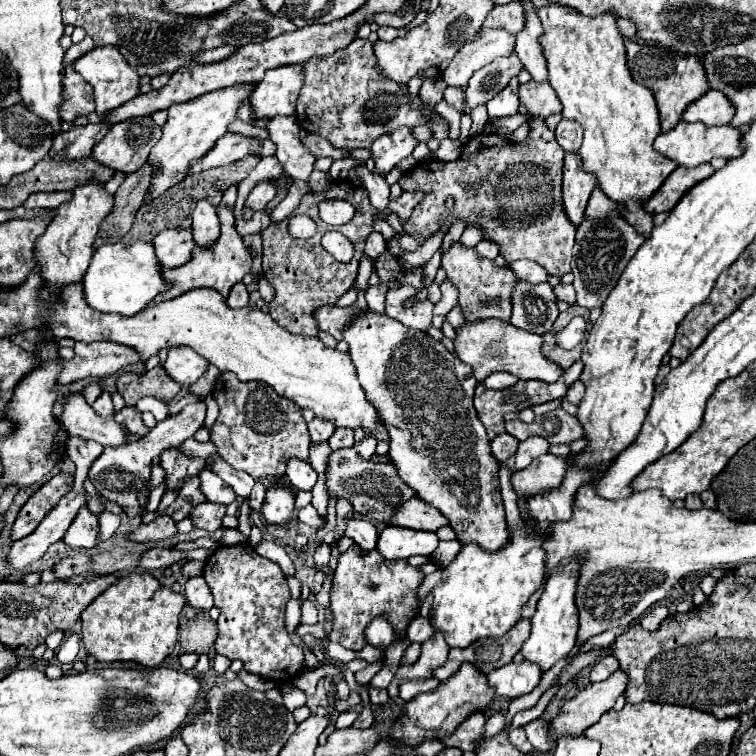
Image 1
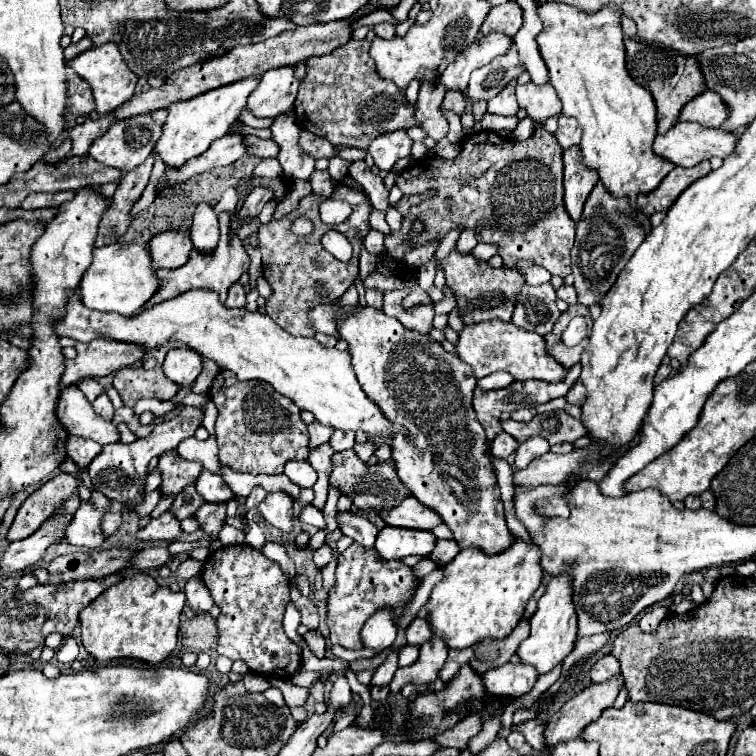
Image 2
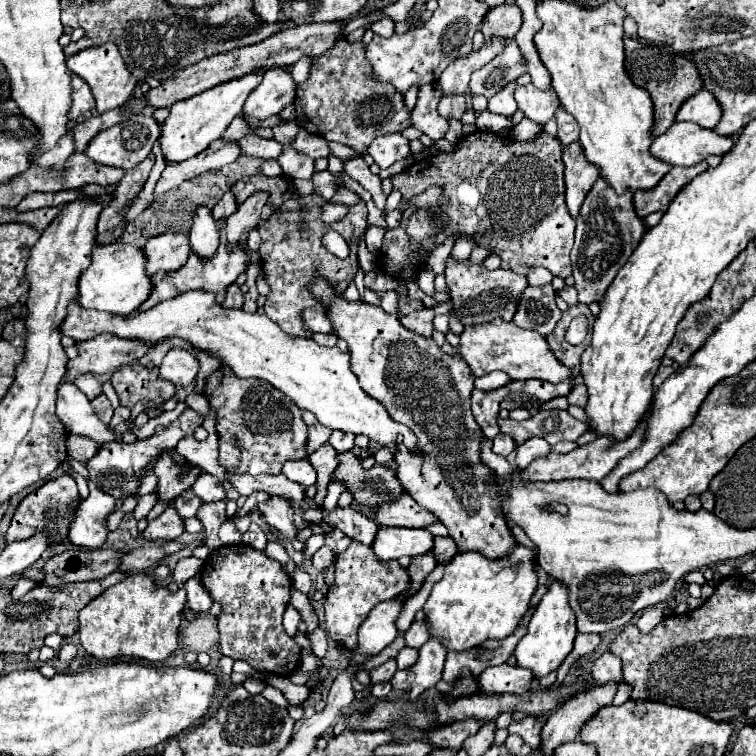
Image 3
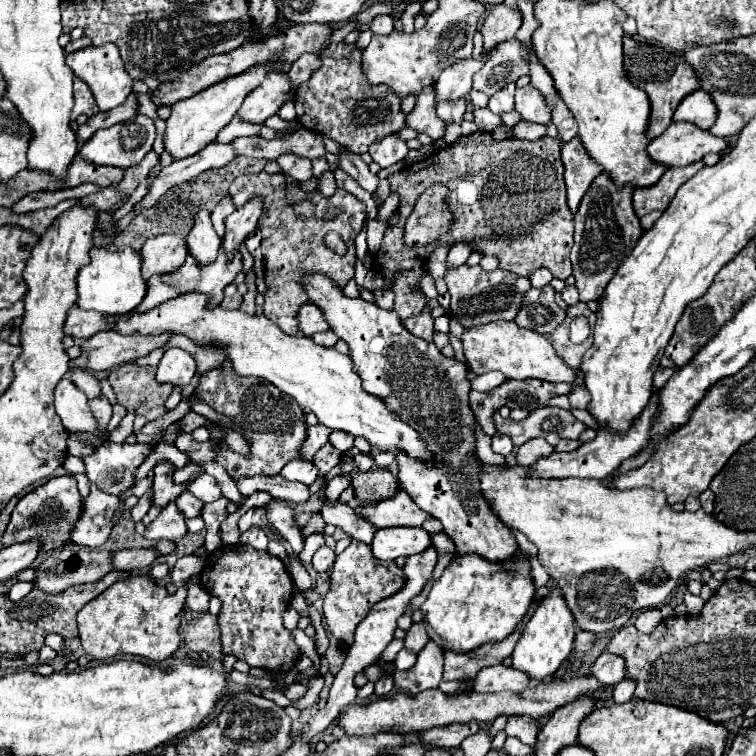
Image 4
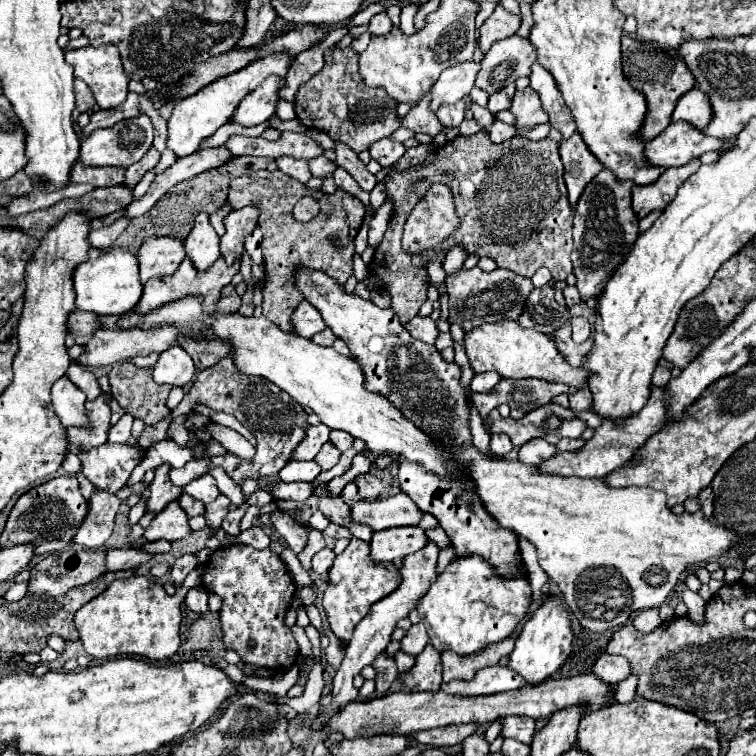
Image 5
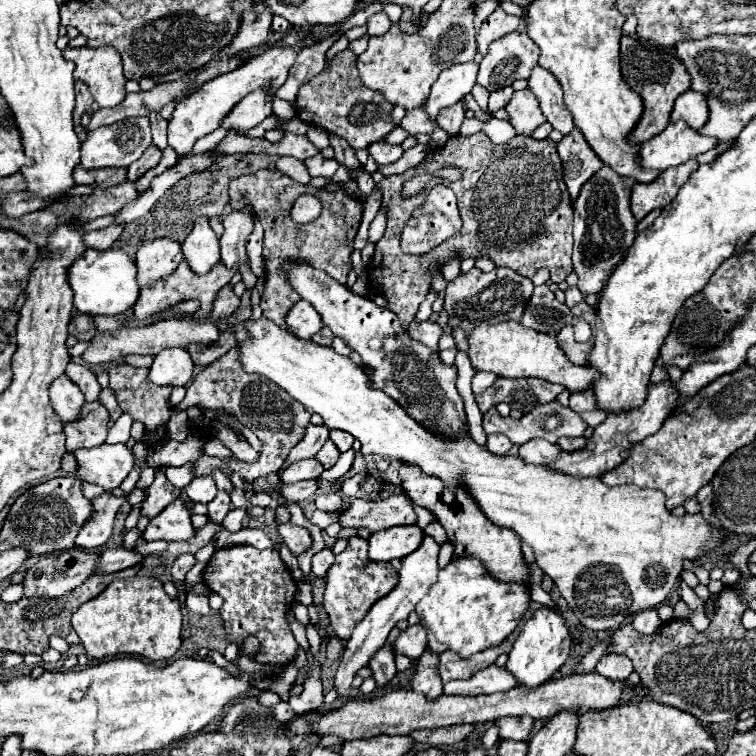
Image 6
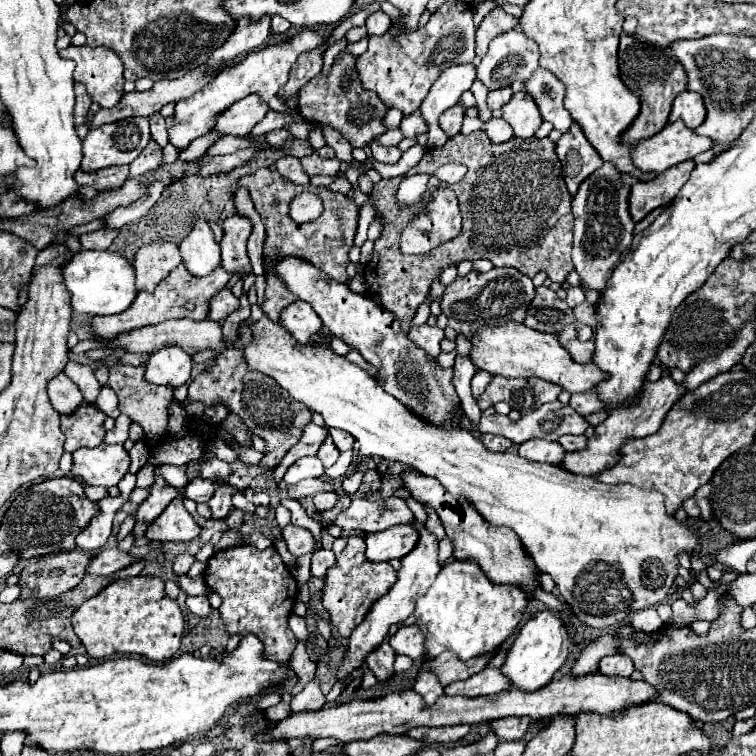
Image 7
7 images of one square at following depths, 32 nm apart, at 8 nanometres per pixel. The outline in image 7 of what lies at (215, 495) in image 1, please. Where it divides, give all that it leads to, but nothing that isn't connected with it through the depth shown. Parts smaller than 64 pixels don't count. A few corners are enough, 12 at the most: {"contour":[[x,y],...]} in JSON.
{"contour":[[194,478],[184,496],[194,502],[208,502],[214,496],[212,480]]}

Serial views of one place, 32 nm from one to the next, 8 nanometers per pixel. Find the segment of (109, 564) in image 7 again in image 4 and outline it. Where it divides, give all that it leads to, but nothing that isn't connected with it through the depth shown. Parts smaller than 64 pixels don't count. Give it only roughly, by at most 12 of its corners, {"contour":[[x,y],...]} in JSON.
{"contour":[[156,548],[112,554],[116,570],[142,570],[160,556]]}

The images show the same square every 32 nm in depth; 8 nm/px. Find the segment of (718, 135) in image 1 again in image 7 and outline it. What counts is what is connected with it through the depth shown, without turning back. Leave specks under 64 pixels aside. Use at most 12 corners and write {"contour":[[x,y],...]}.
{"contour":[[684,122],[632,150],[642,172],[664,172],[712,148]]}

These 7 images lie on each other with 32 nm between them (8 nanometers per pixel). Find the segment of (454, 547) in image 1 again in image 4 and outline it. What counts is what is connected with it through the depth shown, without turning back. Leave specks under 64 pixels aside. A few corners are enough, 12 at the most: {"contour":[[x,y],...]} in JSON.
{"contour":[[432,534],[438,556],[454,554],[454,544],[446,534]]}

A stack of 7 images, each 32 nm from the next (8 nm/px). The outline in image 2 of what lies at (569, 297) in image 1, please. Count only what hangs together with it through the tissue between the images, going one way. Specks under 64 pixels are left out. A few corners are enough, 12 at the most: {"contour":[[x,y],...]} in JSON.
{"contour":[[562,284],[556,296],[566,304],[576,304],[574,286]]}

